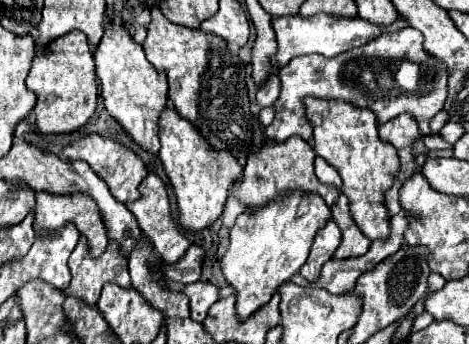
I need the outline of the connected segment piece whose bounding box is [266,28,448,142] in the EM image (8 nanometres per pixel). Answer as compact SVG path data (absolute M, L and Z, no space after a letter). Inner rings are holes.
M404 28L394 34L384 34L374 40L370 40L364 46L352 48L350 52L338 54L334 58L324 58L324 56L296 56L286 64L286 68L278 70L280 78L280 96L274 104L274 120L270 126L266 126L266 136L274 142L284 142L290 136L300 136L308 140L312 136L312 126L304 116L304 98L306 96L316 96L316 98L336 98L336 100L346 100L352 104L358 104L362 108L370 108L378 124L384 124L402 112L408 112L416 118L418 128L422 136L430 134L428 122L432 116L436 116L446 102L446 88L448 88L448 68L440 60L434 60L424 48L422 48L422 32L416 28ZM410 60L420 64L422 68L428 68L426 74L426 84L420 84L414 92L408 92L400 88L394 82L394 74L400 66L400 62Z

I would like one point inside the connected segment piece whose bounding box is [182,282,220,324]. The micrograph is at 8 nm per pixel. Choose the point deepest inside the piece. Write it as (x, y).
(202, 296)

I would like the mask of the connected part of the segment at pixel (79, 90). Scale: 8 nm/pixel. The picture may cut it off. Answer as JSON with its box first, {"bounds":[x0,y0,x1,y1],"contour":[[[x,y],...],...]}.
{"bounds":[26,32,98,134],"contour":[[[70,32],[62,40],[54,40],[54,52],[50,56],[34,56],[26,86],[36,94],[36,126],[42,134],[66,134],[74,132],[88,122],[96,110],[98,86],[96,86],[96,66],[82,32]]]}

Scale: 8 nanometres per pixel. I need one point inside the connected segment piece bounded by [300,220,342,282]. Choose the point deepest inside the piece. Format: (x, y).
(327, 240)

